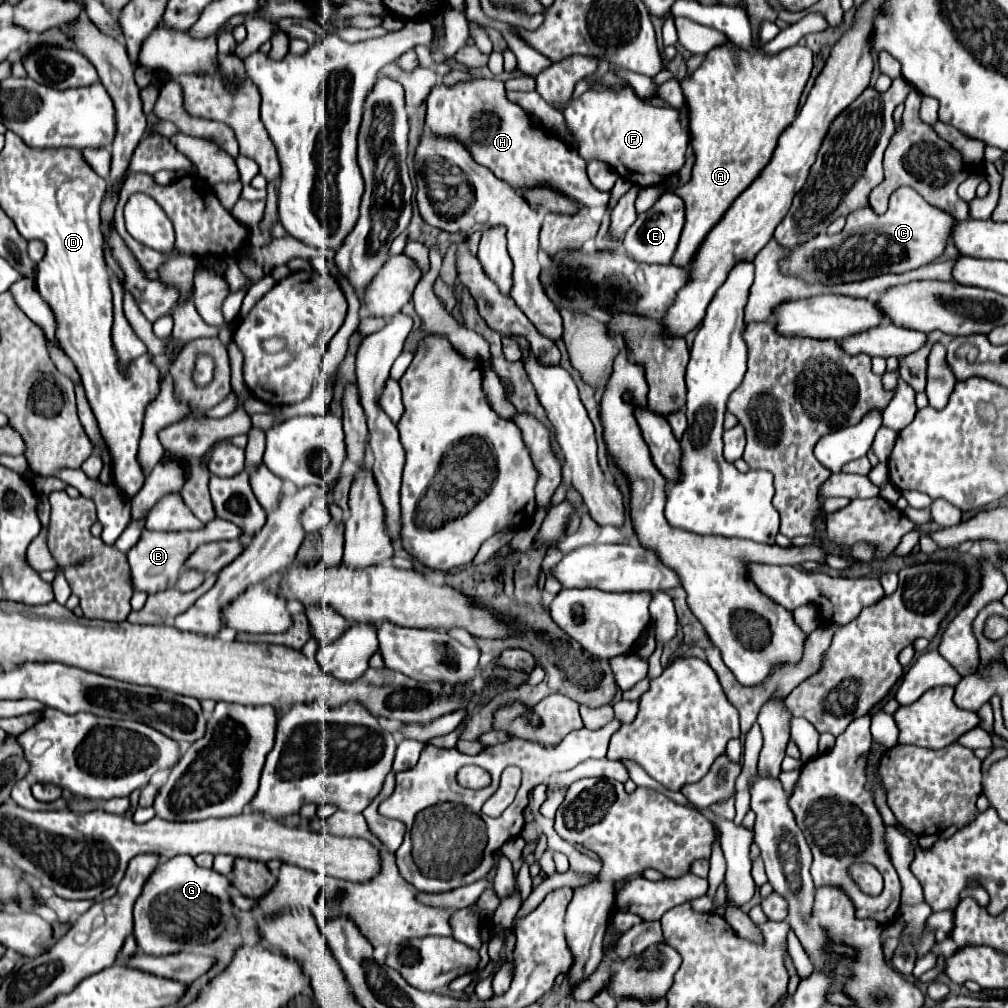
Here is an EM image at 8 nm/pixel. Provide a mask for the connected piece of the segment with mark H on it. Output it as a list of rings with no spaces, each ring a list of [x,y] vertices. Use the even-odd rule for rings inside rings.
[[[474,78],[456,82],[454,86],[438,84],[432,88],[426,100],[426,126],[434,134],[456,136],[470,150],[476,162],[490,168],[498,178],[506,180],[514,190],[530,188],[536,184],[550,184],[562,194],[578,200],[582,206],[602,206],[608,208],[610,194],[596,190],[586,174],[586,164],[580,154],[576,154],[568,144],[556,140],[552,132],[544,134],[534,128],[526,116],[526,112],[506,102],[504,84],[500,80]]]

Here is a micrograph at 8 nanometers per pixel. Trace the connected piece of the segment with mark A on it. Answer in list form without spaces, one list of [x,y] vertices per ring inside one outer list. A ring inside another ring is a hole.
[[[726,44],[726,46],[718,46],[710,50],[702,66],[680,82],[686,96],[688,110],[690,110],[690,142],[694,146],[696,164],[692,170],[692,180],[676,190],[670,190],[672,194],[680,196],[686,204],[686,224],[684,224],[678,248],[672,256],[674,266],[688,268],[692,264],[694,250],[702,246],[712,226],[720,222],[720,218],[726,214],[732,202],[754,182],[754,178],[770,162],[778,136],[796,118],[800,94],[808,82],[810,70],[812,70],[812,52],[804,46],[786,48],[776,56],[764,56],[758,52],[748,54],[736,48],[734,44]]]

